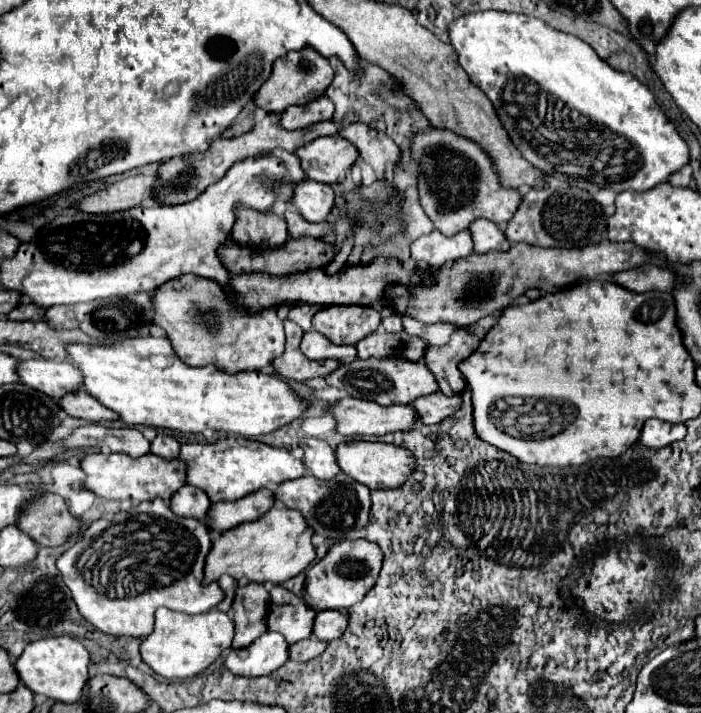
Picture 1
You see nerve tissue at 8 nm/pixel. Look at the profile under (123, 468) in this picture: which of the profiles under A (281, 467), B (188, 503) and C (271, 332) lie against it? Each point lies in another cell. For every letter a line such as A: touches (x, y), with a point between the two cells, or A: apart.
A: touches (184, 469)
B: touches (176, 491)
C: apart

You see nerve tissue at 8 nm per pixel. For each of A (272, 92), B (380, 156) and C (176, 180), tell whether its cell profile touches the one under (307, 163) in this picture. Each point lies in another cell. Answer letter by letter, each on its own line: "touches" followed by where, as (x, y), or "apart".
A: apart
B: touches (350, 143)
C: touches (315, 139)

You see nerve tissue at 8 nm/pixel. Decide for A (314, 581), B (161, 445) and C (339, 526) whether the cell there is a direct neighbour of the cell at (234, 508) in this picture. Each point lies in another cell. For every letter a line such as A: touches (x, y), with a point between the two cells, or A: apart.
A: apart
B: apart
C: touches (272, 496)

